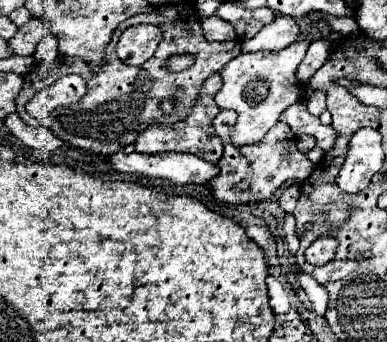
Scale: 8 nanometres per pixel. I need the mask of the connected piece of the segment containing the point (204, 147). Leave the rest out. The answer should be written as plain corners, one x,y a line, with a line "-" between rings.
218,73
210,75
204,85
202,85
202,91
200,91
200,99
198,103
194,105
194,109
190,111
190,115
176,123
176,125
168,125
168,127
162,127
162,125
150,125
148,129
144,129
138,139
136,139
136,151
138,153
170,153
170,151
180,151
180,153
192,153
192,155
198,155
200,159
204,161
212,161
212,163
218,163
218,159
222,159
222,141
214,135
214,127
212,127
212,119
220,113
220,107
216,105
214,101
214,95
216,91
222,87
222,79

